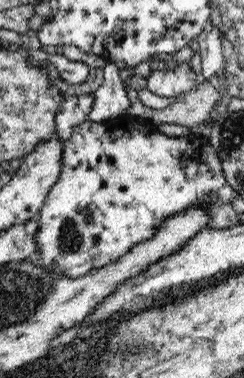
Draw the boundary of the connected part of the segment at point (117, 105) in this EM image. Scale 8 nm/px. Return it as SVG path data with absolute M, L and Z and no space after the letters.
M108 59L104 68L103 84L94 93L93 105L87 119L101 123L124 114L129 107L128 92L122 87L119 63Z

